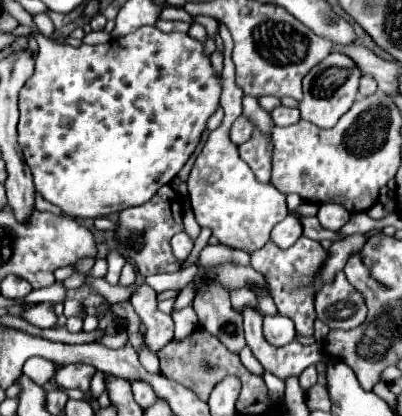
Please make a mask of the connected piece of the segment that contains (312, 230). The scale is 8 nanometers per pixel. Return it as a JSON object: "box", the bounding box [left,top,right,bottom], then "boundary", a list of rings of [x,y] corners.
{"box":[302,217,346,241],"boundary":[[[302,217],[302,227],[304,227],[304,235],[308,239],[314,239],[314,241],[340,241],[344,239],[346,235],[340,233],[340,231],[330,231],[330,229],[324,229],[318,221],[318,217]]]}

